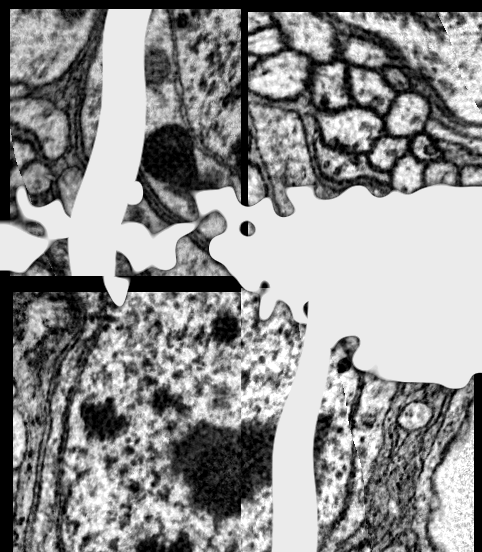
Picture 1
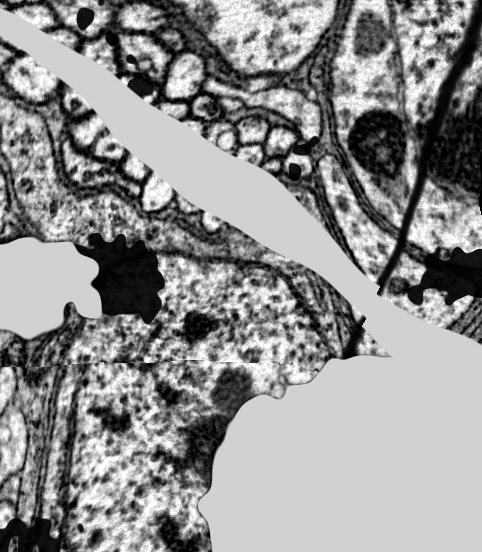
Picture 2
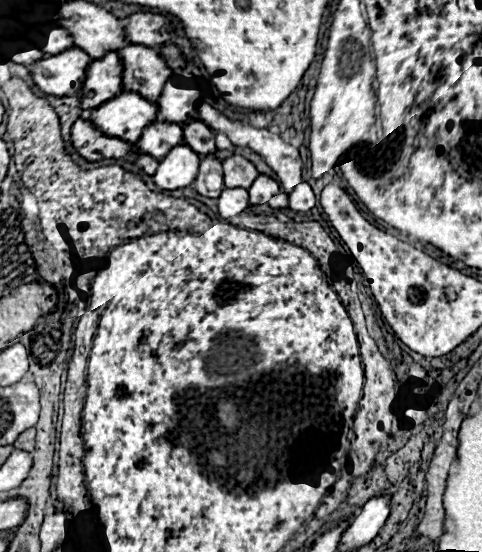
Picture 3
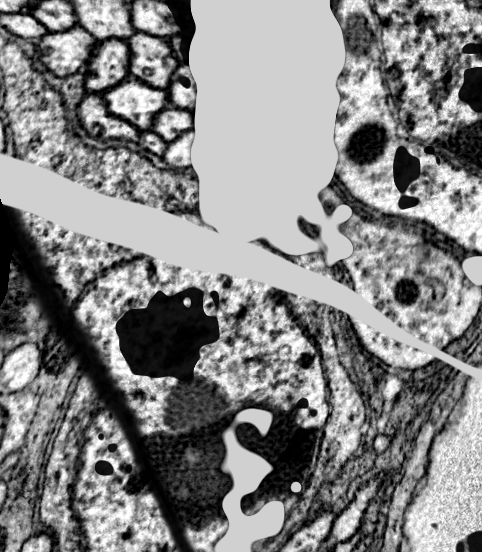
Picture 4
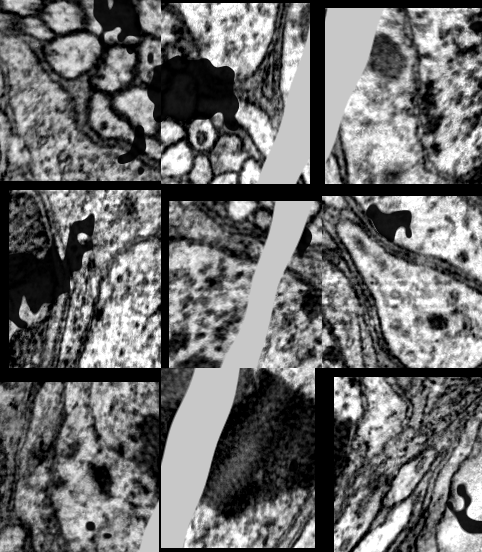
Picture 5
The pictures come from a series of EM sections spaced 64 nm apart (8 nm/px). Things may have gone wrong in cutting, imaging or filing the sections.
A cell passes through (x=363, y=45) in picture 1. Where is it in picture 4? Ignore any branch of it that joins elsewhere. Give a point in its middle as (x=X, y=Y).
(x=149, y=16)

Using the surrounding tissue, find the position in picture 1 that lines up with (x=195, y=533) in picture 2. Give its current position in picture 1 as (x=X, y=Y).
(x=170, y=548)

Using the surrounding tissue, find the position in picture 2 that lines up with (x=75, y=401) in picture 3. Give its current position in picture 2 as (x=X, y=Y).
(x=64, y=439)

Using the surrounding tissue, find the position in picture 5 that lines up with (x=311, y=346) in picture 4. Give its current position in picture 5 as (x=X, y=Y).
(x=337, y=341)

